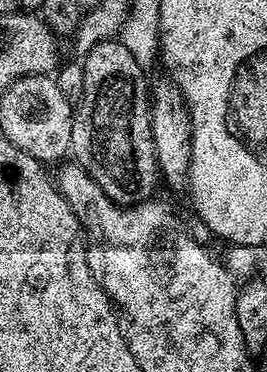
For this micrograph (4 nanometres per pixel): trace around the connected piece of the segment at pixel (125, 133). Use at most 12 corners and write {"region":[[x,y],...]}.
{"region":[[119,39],[82,58],[70,152],[117,204],[155,195],[144,70]]}

